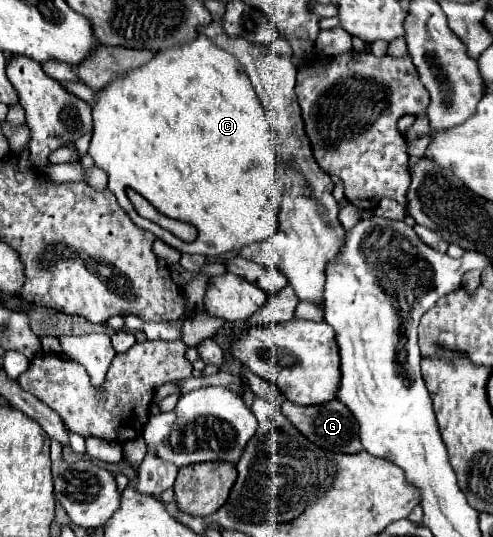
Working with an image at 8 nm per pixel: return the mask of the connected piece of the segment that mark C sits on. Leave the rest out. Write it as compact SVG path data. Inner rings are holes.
M202 34L190 44L158 52L152 62L100 90L92 118L94 134L88 154L94 158L96 166L108 174L108 188L138 228L150 230L156 238L182 254L202 256L220 256L230 250L240 250L242 246L270 238L278 230L284 182L278 174L278 154L270 142L266 112L236 58L212 46ZM126 188L142 194L164 216L196 226L198 238L190 244L180 242L174 234L138 216L126 196Z

